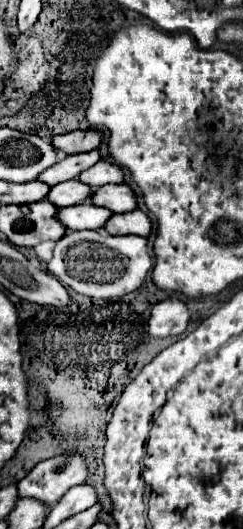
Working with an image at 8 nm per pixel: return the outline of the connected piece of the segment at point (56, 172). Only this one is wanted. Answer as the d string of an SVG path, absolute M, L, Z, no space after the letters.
M91 150L91 152L83 152L83 154L71 154L71 156L63 156L59 162L55 162L53 166L49 166L47 170L43 170L37 180L45 182L49 186L77 178L77 172L81 172L83 168L91 168L97 160L99 160L99 152Z

